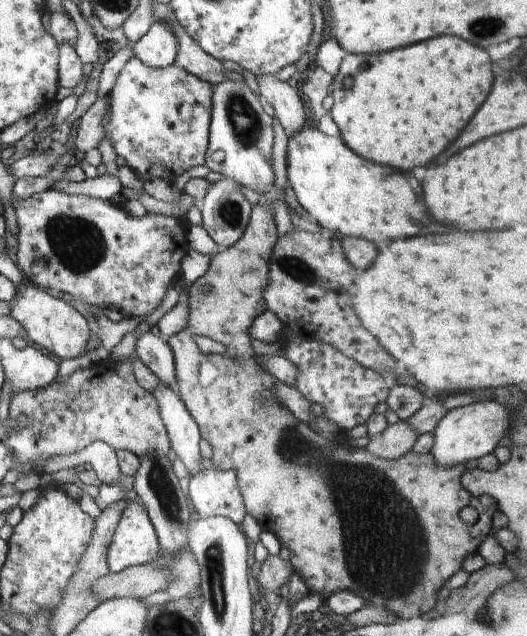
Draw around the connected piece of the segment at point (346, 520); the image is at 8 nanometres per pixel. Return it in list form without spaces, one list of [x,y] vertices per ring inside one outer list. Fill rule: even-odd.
[[[257,199],[254,202],[251,216],[249,217],[248,225],[244,230],[242,237],[232,247],[220,249],[219,252],[210,260],[208,271],[199,277],[189,287],[189,305],[190,315],[188,318],[188,327],[184,330],[180,330],[175,333],[172,337],[169,337],[167,343],[170,349],[173,351],[174,363],[176,363],[176,377],[178,379],[178,385],[176,391],[180,396],[180,399],[184,401],[188,413],[192,416],[192,419],[196,422],[199,427],[199,432],[202,440],[206,440],[212,449],[213,463],[216,469],[224,469],[224,471],[234,470],[236,478],[238,480],[238,489],[240,489],[240,495],[242,495],[244,513],[252,515],[261,528],[266,532],[272,532],[277,535],[278,540],[281,542],[282,547],[286,546],[291,552],[291,565],[293,570],[298,572],[301,577],[307,582],[309,594],[319,594],[322,599],[327,600],[332,593],[336,591],[350,590],[350,593],[356,593],[360,595],[365,605],[375,605],[376,607],[386,607],[390,613],[394,613],[396,617],[400,619],[410,619],[412,617],[423,617],[436,605],[438,595],[443,586],[446,585],[457,574],[463,569],[463,560],[469,555],[478,552],[480,545],[487,539],[493,531],[493,516],[494,513],[499,510],[497,501],[490,495],[474,496],[468,493],[462,484],[460,479],[462,475],[468,471],[468,469],[484,469],[484,471],[494,471],[499,468],[501,463],[494,454],[485,455],[482,458],[472,459],[467,463],[460,463],[452,469],[442,469],[436,465],[434,461],[434,455],[431,453],[419,453],[419,452],[406,452],[402,457],[394,460],[384,460],[372,453],[368,453],[365,448],[354,449],[354,447],[340,447],[340,445],[332,445],[332,441],[326,439],[324,436],[315,432],[314,429],[307,423],[304,423],[290,412],[286,406],[284,406],[278,397],[276,397],[275,377],[268,373],[266,369],[262,369],[258,365],[258,355],[254,353],[252,349],[252,337],[250,337],[250,326],[253,321],[261,314],[268,310],[266,307],[266,301],[262,297],[264,289],[268,287],[268,259],[270,259],[270,253],[276,245],[276,240],[279,238],[278,231],[276,231],[276,223],[274,223],[274,214],[271,210],[270,200]],[[194,337],[208,337],[208,339],[214,339],[218,343],[222,343],[226,347],[226,351],[220,354],[203,353],[198,348]],[[463,507],[474,507],[478,512],[478,520],[473,525],[467,525],[459,517],[459,513]]]

